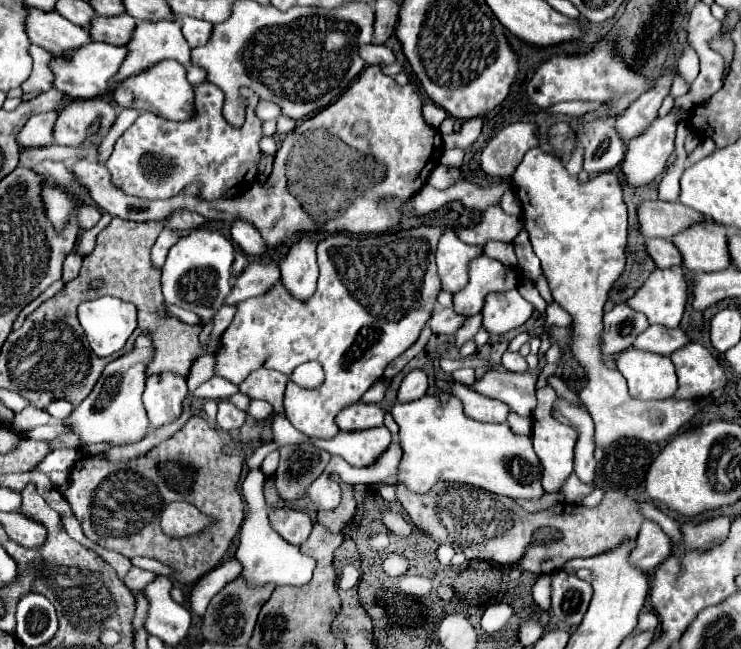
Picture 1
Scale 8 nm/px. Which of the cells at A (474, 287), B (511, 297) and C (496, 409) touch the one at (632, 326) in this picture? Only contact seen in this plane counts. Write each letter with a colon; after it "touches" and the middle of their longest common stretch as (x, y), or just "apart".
A: apart
B: apart
C: apart

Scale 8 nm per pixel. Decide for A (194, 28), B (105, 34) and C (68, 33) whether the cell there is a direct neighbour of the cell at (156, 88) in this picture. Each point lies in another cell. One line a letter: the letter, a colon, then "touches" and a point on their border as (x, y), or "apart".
A: apart
B: apart
C: apart

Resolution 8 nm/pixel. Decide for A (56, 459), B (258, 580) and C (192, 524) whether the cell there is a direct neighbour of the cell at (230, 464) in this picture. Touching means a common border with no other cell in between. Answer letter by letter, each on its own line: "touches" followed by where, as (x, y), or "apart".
A: touches (75, 462)
B: touches (244, 512)
C: touches (197, 509)

